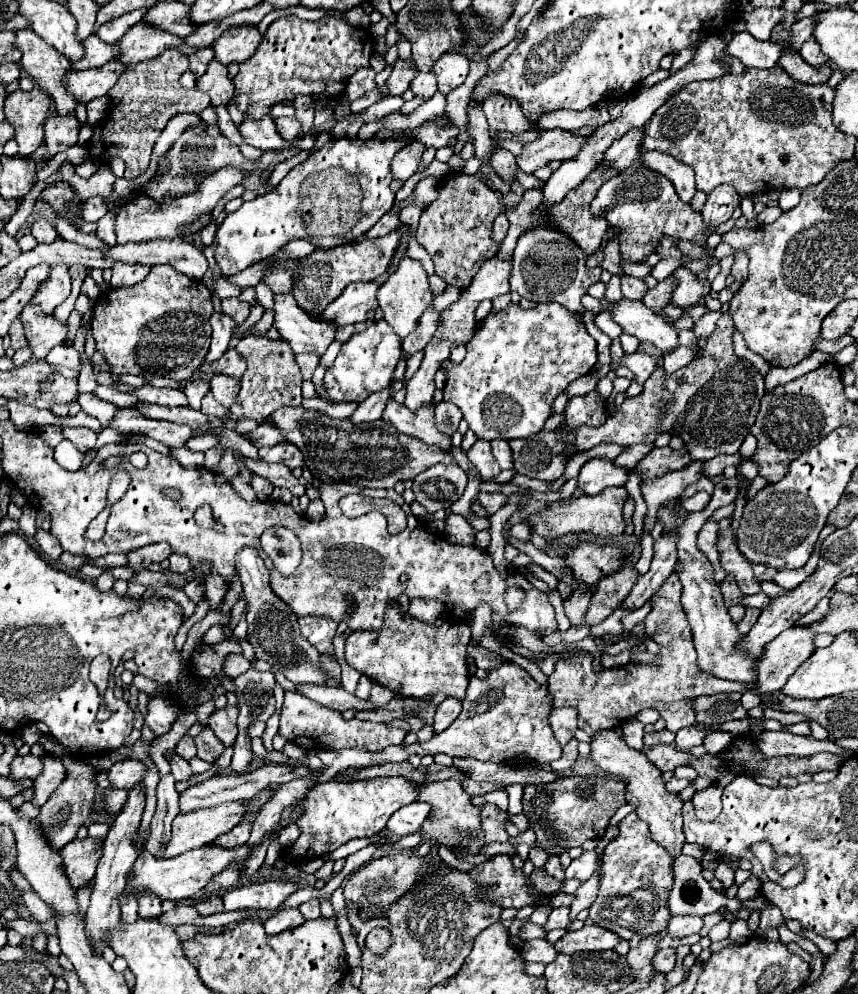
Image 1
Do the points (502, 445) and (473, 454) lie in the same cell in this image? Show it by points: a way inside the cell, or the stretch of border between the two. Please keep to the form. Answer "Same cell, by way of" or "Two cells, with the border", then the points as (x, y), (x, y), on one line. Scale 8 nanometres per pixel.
Two cells, with the border (490, 443), (492, 445), (492, 454), (494, 454), (494, 458), (496, 458), (496, 460), (498, 461), (501, 471)

